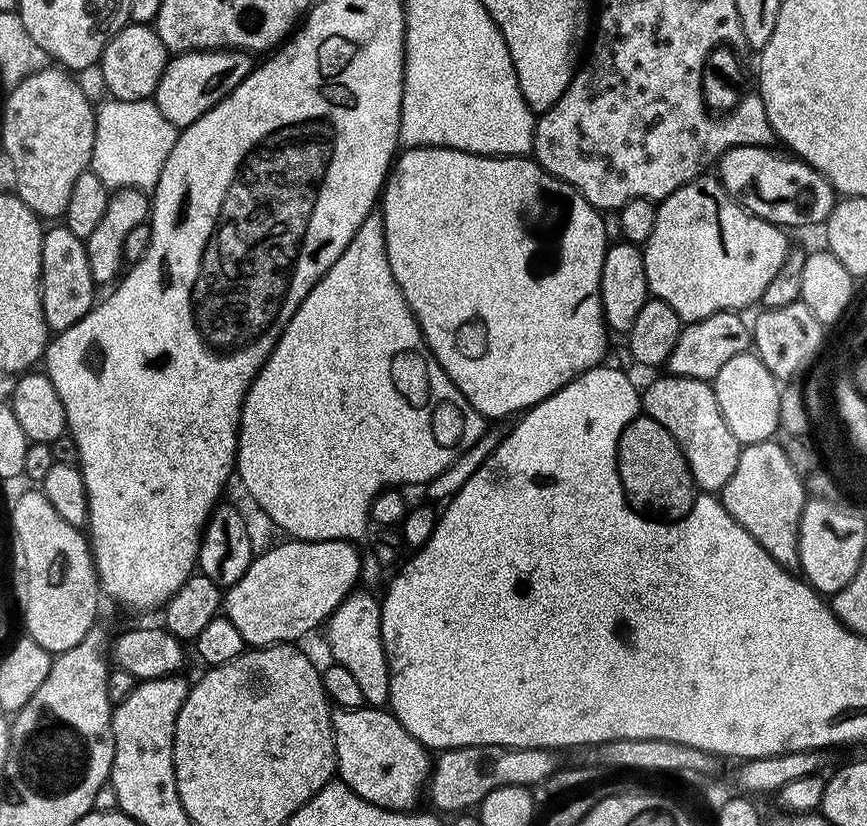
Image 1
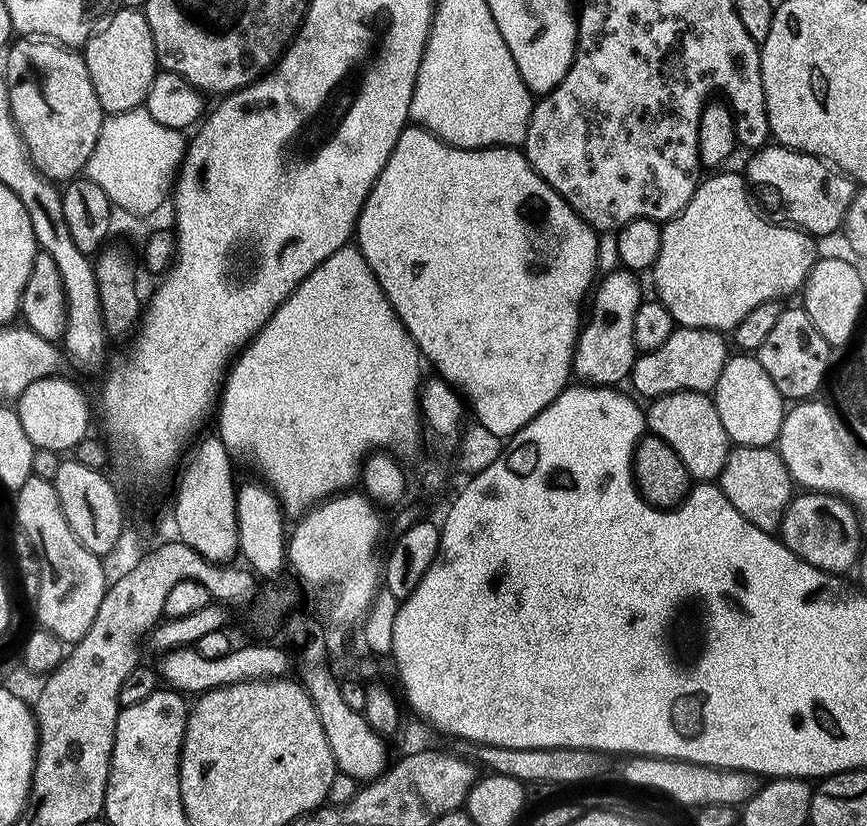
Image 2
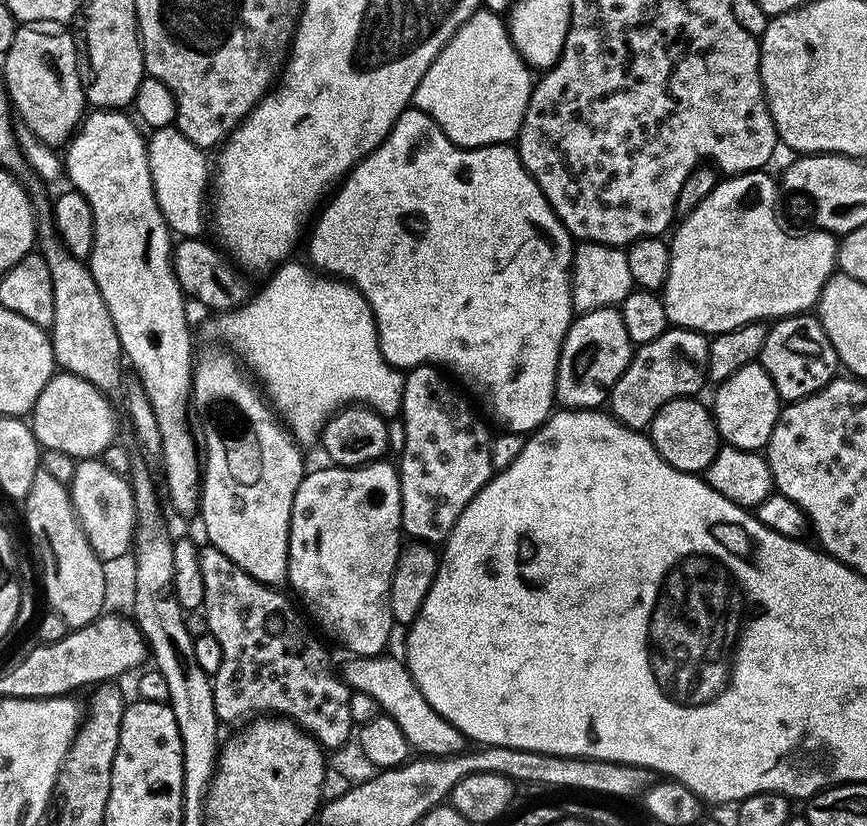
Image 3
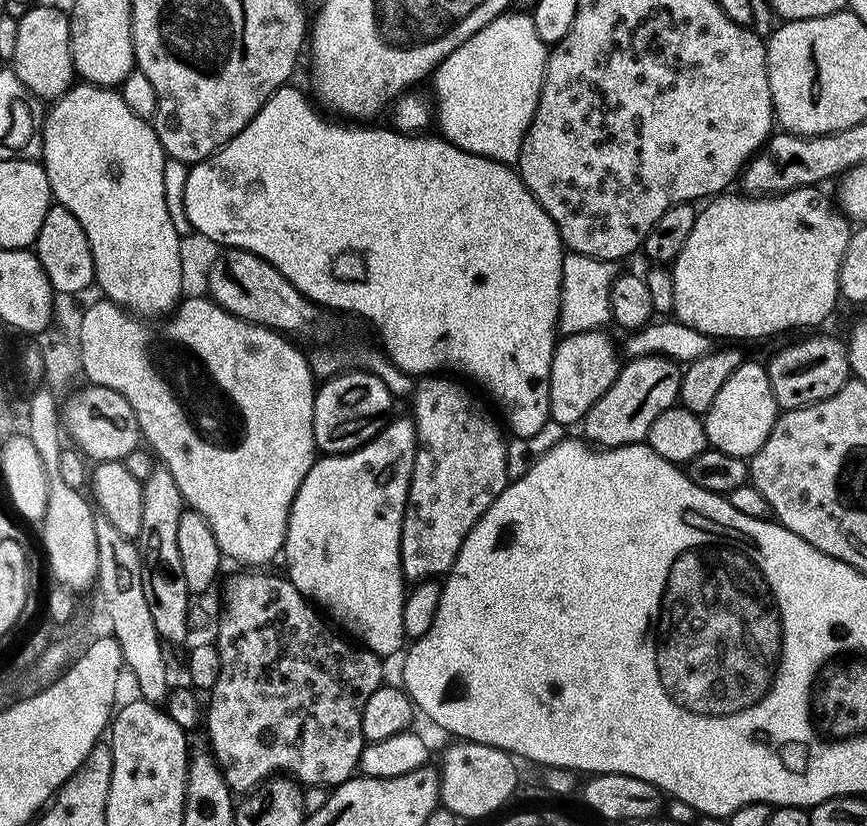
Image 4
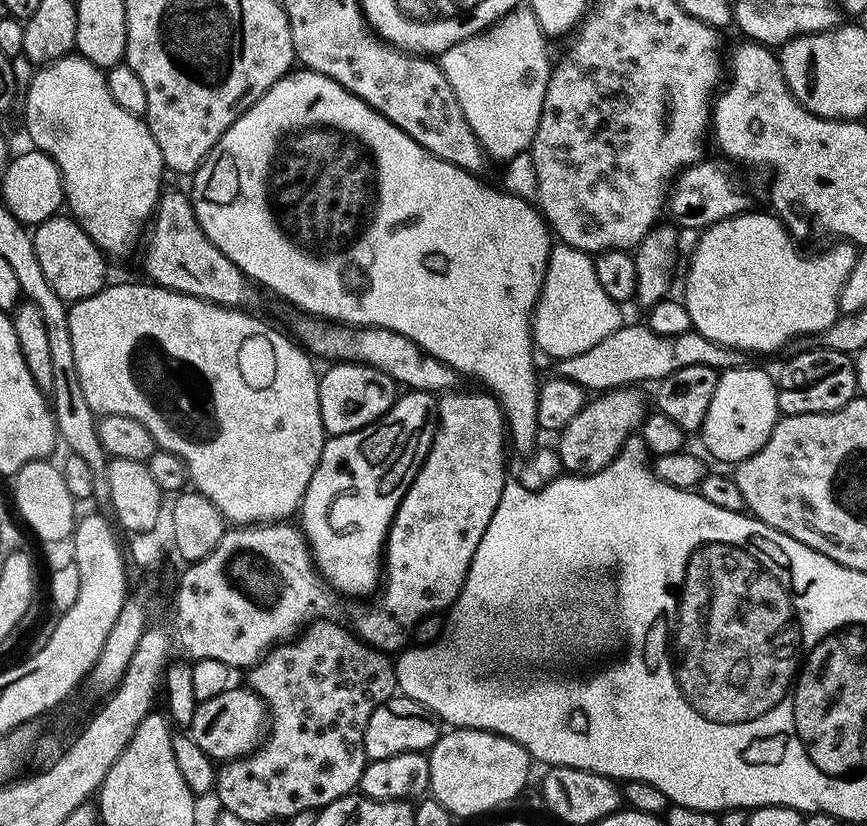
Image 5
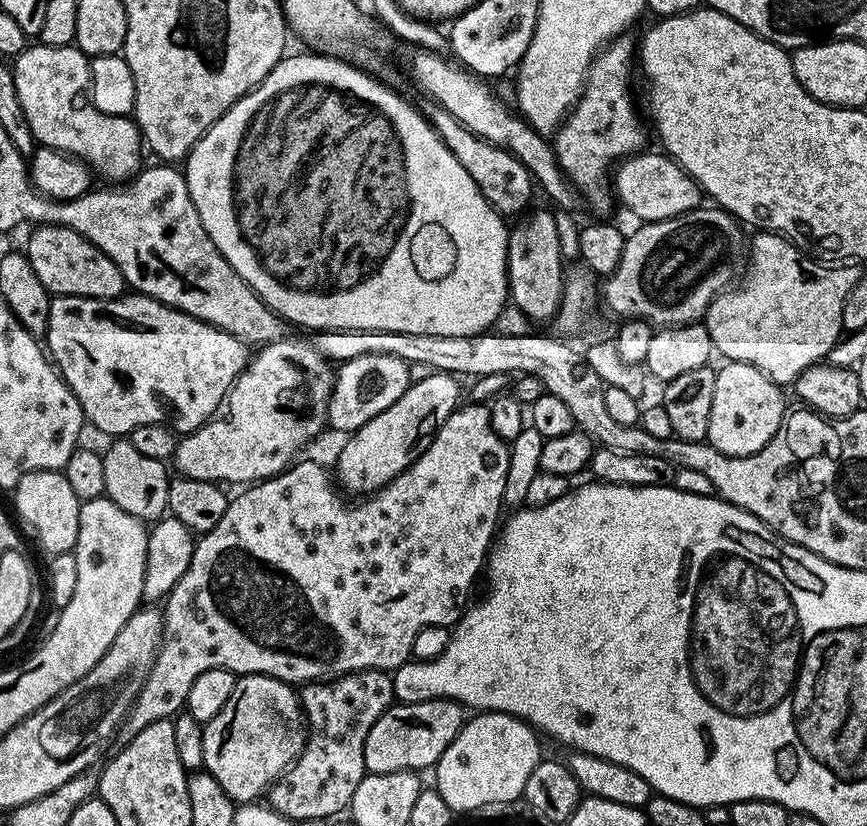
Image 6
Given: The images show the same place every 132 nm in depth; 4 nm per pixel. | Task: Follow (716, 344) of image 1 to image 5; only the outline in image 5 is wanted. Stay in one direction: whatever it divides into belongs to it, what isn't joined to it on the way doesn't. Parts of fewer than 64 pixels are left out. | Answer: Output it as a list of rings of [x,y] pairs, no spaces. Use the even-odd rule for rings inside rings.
[[[631,387],[615,388],[597,395],[597,400],[589,399],[584,409],[559,433],[554,447],[560,455],[560,467],[565,473],[573,476],[589,476],[601,472],[615,458],[623,444],[644,423],[646,409],[644,400]]]

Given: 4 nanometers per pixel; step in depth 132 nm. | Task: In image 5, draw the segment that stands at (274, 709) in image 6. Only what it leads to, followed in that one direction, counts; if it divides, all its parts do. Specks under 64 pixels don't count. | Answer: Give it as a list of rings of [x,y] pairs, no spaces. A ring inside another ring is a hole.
[[[230,686],[214,698],[199,701],[188,727],[188,735],[213,760],[227,762],[245,756],[259,745],[266,722],[264,701],[246,686]]]

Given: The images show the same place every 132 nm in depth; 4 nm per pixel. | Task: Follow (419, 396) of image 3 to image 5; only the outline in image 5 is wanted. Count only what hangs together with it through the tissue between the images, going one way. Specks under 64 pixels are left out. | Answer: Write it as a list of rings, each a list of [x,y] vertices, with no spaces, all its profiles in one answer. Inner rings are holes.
[[[462,391],[439,397],[436,437],[388,531],[380,601],[362,609],[356,620],[355,635],[381,652],[403,649],[420,620],[452,607],[466,582],[474,550],[498,510],[498,498],[502,498],[506,479],[504,411],[487,391]]]

